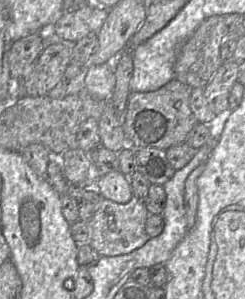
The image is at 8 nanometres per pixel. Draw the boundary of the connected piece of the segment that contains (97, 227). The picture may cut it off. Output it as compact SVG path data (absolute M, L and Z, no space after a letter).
M136 196L125 204L102 198L92 219L88 222L91 230L91 247L100 256L118 256L133 252L150 238L145 229L148 216L149 212L143 200Z

